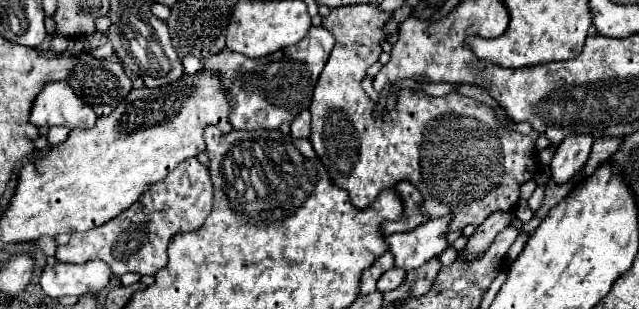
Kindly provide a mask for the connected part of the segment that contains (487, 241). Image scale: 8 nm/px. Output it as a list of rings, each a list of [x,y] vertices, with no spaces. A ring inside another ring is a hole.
[[[491,213],[491,217],[487,217],[479,227],[477,227],[477,231],[469,237],[469,243],[467,243],[467,247],[463,249],[463,255],[467,257],[467,259],[471,259],[471,257],[479,257],[479,253],[483,253],[489,245],[491,245],[491,241],[495,239],[495,235],[499,233],[499,231],[503,231],[511,221],[515,219],[515,213]]]

